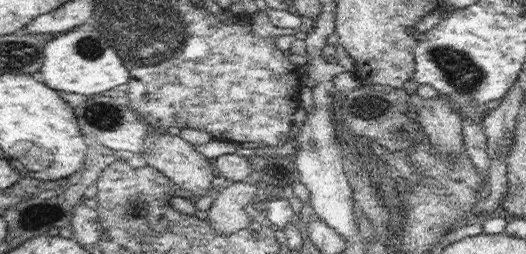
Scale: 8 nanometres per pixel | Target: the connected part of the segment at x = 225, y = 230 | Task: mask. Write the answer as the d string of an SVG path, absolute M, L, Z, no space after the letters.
M235 182L213 194L215 202L213 202L213 206L204 216L209 220L210 226L215 233L229 236L229 234L249 226L251 222L257 219L256 217L249 216L246 211L250 204L253 204L259 199L258 197L262 196L261 190L257 190L254 186L245 184L245 182Z

